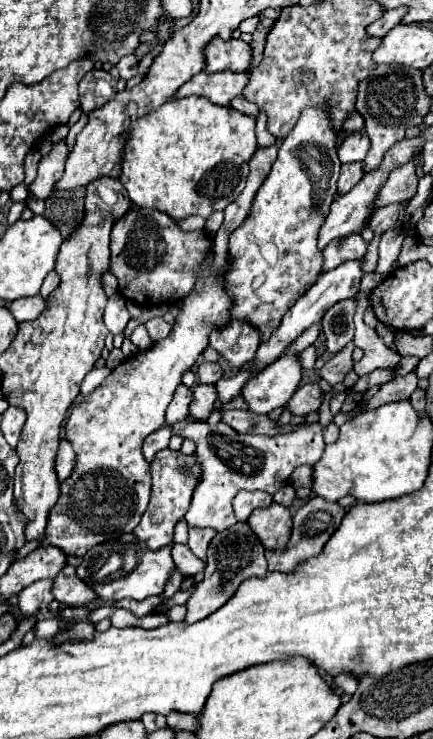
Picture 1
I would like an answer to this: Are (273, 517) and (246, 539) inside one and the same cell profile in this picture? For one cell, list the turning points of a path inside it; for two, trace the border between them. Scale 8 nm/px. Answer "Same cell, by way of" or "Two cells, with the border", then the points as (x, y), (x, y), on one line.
Two cells, with the border (247, 522), (254, 531), (254, 534), (260, 539), (265, 551)

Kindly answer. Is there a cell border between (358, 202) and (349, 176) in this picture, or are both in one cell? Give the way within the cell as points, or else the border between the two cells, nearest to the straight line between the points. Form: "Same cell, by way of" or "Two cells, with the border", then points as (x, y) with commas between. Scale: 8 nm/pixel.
Two cells, with the border (336, 196), (340, 197), (348, 194), (366, 176)

